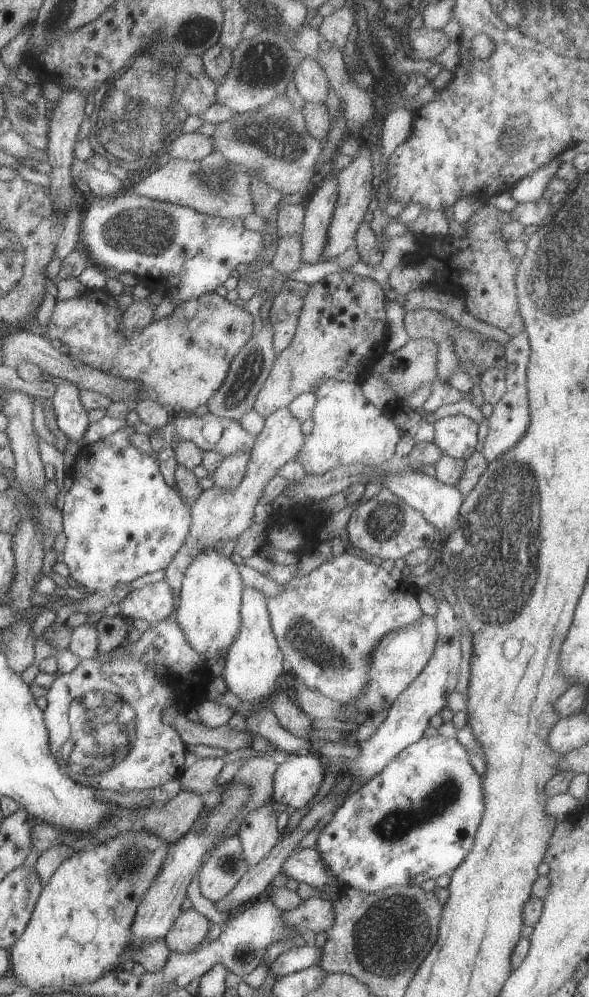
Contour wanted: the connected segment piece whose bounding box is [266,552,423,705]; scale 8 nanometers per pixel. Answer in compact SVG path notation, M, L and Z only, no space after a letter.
M344 552L322 563L307 576L294 577L284 582L280 594L268 595L266 598L277 645L284 660L290 663L296 678L308 688L345 705L365 691L371 663L370 652L378 641L391 630L408 626L423 615L416 599L417 590L403 580L393 580L390 573L380 565Z

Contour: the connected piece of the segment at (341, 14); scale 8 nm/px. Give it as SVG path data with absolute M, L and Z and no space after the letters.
M348 1L342 9L324 17L317 29L332 46L342 51L349 41L350 28L354 22L357 22L356 10Z

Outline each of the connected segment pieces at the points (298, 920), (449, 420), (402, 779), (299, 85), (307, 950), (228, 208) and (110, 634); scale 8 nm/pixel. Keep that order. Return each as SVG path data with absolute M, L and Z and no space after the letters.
M313 896L302 901L294 910L280 913L283 922L290 929L295 929L303 937L312 937L316 932L332 928L335 921L334 903L320 896Z
M464 415L446 416L433 424L435 434L432 441L443 455L466 460L476 452L478 426Z
M439 734L431 738L422 737L399 752L386 764L382 772L374 775L359 789L352 791L335 810L334 817L330 822L323 827L314 846L331 876L336 878L336 884L341 888L358 889L363 893L377 893L394 885L400 887L419 886L423 880L430 878L435 880L442 874L451 875L464 862L464 858L470 854L472 842L474 842L474 836L476 836L476 830L478 830L480 818L482 818L482 810L484 810L482 776L478 775L470 765L469 755L466 753L466 747L457 739L445 738Z
M301 58L294 73L294 86L306 101L325 104L329 82L325 72L316 59Z
M312 942L299 948L292 948L278 956L276 961L270 965L276 973L276 980L287 974L297 973L298 971L307 969L318 964L318 960L322 960L322 951Z
M216 150L201 161L188 162L170 158L169 162L162 165L155 173L148 174L137 184L126 186L124 193L126 192L136 193L154 200L184 205L213 217L244 219L249 213L255 213L255 208L251 207L252 204L250 203L253 196L251 195L251 178L247 170L242 165L228 162L226 157Z
M104 615L97 622L99 634L98 652L109 653L128 642L128 634L133 629L132 621L122 615Z

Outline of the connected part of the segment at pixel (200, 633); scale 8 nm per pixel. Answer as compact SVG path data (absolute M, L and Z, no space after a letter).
M215 550L203 551L186 569L175 620L188 644L209 661L225 656L240 632L243 590L244 584L238 573L238 565Z

